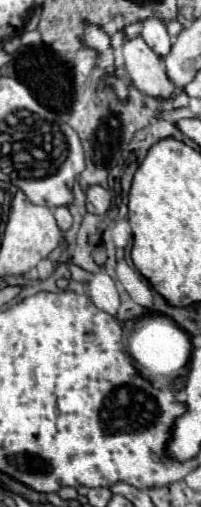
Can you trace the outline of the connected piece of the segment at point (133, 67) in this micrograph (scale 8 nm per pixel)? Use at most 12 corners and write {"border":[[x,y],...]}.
{"border":[[141,37],[125,41],[129,79],[159,101],[175,87]]}

